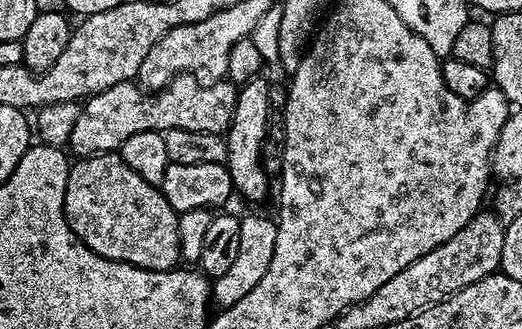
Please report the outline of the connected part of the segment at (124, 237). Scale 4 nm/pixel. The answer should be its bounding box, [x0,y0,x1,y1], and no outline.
[62,153,181,271]

